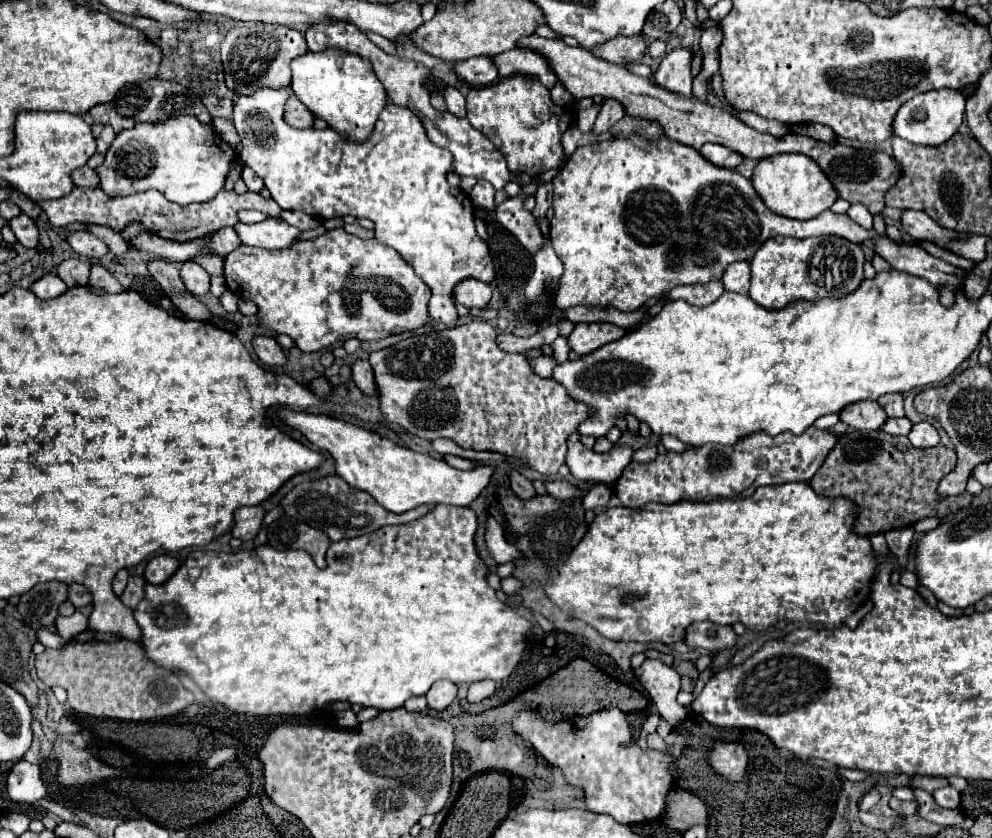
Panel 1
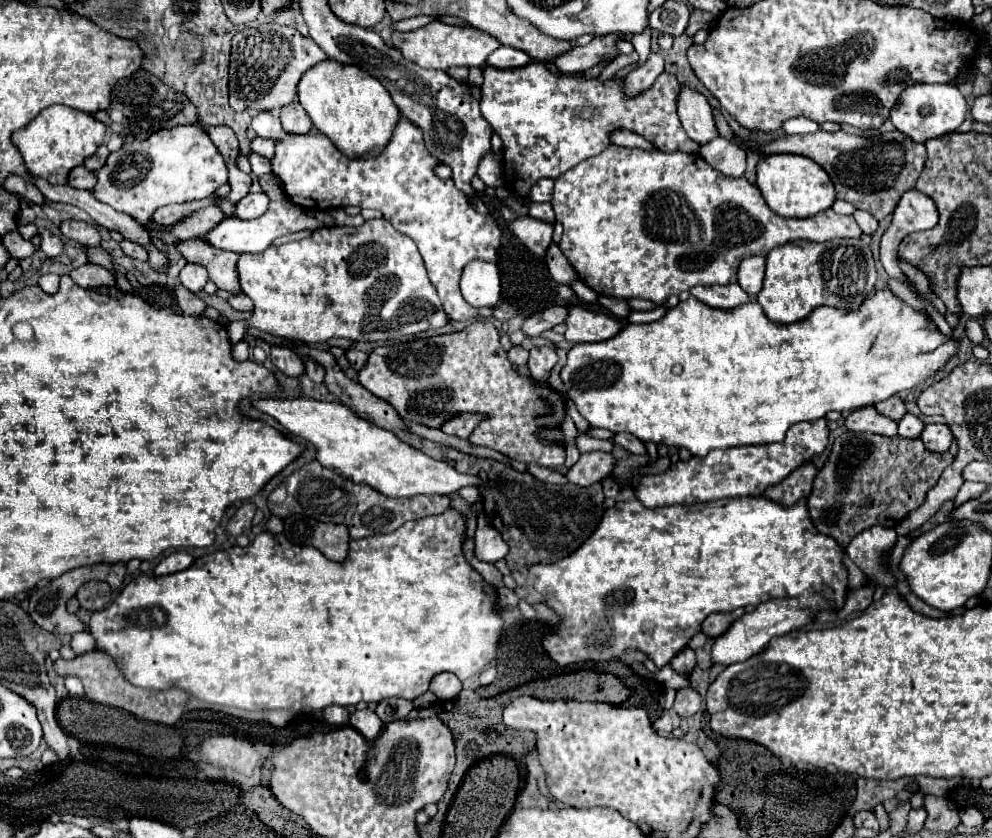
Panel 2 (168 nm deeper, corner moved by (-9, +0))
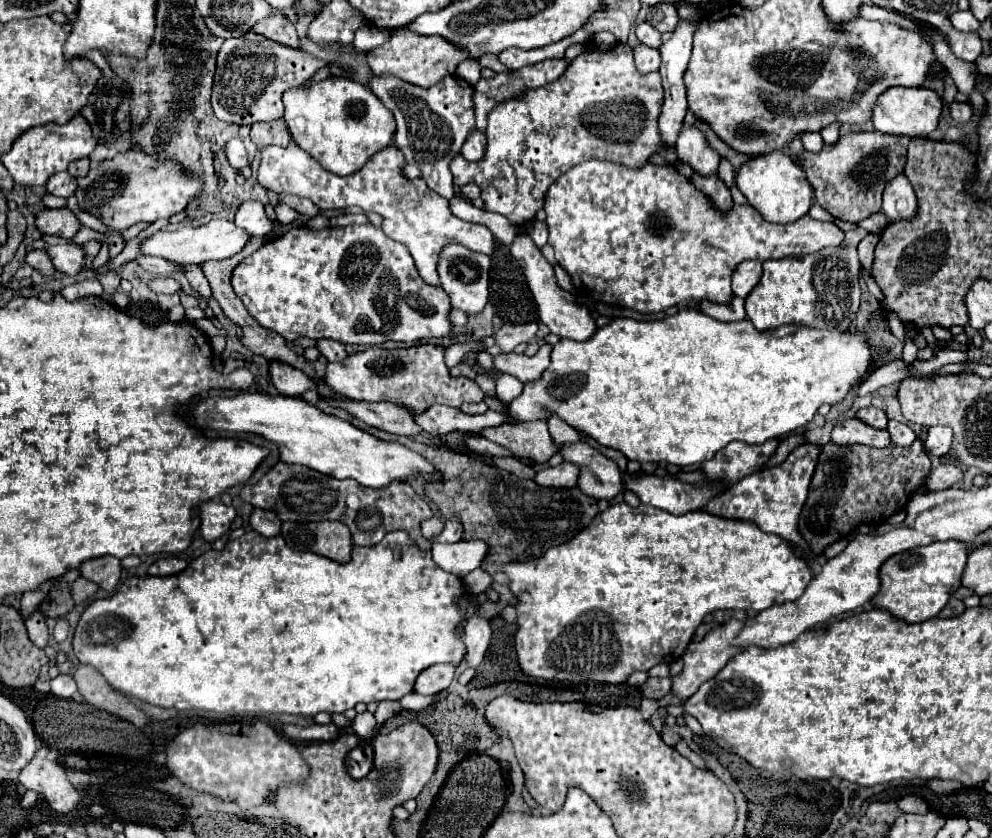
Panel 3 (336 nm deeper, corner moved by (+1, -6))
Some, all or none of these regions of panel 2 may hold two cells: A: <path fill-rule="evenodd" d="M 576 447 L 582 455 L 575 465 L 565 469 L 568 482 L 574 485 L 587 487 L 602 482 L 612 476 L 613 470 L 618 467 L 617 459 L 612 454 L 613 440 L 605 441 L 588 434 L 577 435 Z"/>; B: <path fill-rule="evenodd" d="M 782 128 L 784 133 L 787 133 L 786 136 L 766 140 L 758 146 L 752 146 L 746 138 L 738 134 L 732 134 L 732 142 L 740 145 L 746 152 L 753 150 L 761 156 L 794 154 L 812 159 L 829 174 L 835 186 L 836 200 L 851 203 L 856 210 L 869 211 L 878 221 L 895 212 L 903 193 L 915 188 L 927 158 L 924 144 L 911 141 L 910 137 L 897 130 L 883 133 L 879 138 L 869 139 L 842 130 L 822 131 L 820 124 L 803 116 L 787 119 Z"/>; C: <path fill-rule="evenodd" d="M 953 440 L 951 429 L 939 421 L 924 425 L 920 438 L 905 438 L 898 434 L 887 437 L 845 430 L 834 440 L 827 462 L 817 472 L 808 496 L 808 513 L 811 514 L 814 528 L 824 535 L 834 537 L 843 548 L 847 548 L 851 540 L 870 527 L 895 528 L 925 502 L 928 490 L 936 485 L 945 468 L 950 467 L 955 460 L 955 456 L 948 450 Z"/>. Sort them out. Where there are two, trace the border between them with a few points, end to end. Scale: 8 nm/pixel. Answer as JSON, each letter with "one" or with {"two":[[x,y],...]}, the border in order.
{"A":{"two":[[611,452],[592,450],[582,454]]},"B":{"two":[[820,130],[804,134],[787,135]]},"C":{"two":[[920,437],[922,443],[931,451],[947,450]]}}

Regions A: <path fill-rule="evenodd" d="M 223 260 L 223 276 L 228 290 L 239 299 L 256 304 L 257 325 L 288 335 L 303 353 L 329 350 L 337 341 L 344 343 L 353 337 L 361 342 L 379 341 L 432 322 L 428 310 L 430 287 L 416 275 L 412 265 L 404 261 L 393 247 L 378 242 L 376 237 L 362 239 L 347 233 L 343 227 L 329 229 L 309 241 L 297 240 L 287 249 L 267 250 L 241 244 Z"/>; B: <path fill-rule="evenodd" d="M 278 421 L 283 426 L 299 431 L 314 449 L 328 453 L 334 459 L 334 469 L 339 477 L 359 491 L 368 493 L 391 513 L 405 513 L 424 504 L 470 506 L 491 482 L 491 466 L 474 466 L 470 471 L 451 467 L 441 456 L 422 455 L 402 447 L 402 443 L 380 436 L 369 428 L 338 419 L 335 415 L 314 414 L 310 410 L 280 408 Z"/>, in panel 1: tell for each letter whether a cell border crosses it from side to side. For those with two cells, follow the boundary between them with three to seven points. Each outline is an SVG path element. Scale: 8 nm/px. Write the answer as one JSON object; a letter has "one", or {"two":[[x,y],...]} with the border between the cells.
{"A":"one","B":"one"}

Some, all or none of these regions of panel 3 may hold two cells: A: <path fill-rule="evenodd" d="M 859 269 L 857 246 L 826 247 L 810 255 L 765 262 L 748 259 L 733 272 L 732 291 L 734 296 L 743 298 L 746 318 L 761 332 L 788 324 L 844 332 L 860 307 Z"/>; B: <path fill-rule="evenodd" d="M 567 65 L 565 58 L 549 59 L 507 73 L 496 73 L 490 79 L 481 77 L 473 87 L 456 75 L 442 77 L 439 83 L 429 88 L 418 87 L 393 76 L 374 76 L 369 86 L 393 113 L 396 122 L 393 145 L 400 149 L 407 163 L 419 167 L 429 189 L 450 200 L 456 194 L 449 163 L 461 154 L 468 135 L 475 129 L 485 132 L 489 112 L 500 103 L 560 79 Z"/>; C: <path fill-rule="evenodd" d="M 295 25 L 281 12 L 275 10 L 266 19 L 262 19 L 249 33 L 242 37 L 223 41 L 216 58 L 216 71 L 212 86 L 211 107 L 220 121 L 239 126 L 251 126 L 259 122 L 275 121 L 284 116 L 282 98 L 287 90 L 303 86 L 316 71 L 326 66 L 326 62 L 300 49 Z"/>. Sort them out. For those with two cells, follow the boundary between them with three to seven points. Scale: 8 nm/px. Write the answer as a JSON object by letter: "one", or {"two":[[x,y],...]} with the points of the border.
{"A":{"two":[[763,262],[760,279],[744,297],[744,300]]},"B":{"two":[[474,86],[472,100],[474,125],[476,128]]},"C":{"two":[[251,30],[283,45],[299,49]]}}

